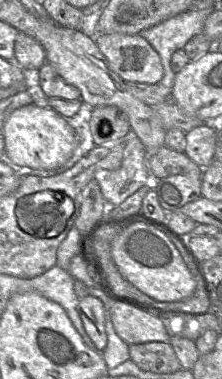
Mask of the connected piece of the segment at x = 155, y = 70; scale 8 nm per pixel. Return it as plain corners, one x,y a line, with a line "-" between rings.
139,34
97,35
95,43
110,69
124,82
158,84
164,76
159,54

